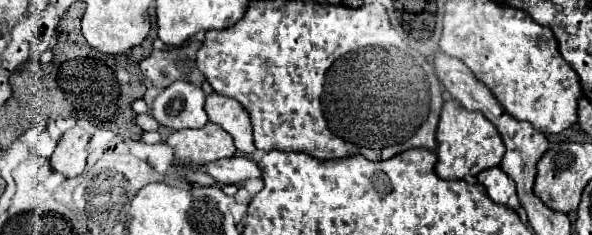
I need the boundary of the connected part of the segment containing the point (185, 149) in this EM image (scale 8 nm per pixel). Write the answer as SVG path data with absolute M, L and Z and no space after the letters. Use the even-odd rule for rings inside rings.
M208 122L200 130L178 130L172 132L166 138L166 144L174 150L174 162L180 176L184 176L190 184L198 186L214 186L216 180L206 174L192 170L192 166L200 168L208 162L228 158L236 154L234 142L230 140L230 134L222 128L218 128L214 122Z

